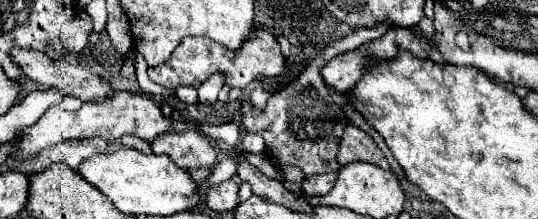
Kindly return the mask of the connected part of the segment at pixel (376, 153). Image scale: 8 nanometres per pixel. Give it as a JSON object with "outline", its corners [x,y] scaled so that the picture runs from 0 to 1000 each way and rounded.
{"outline":[[[647,562],[647,580],[639,589],[625,717],[632,753],[654,744],[654,735],[680,735],[725,781],[725,744],[717,735],[717,708],[706,689],[706,671],[691,644],[684,607],[677,607],[669,580],[654,562]]]}

